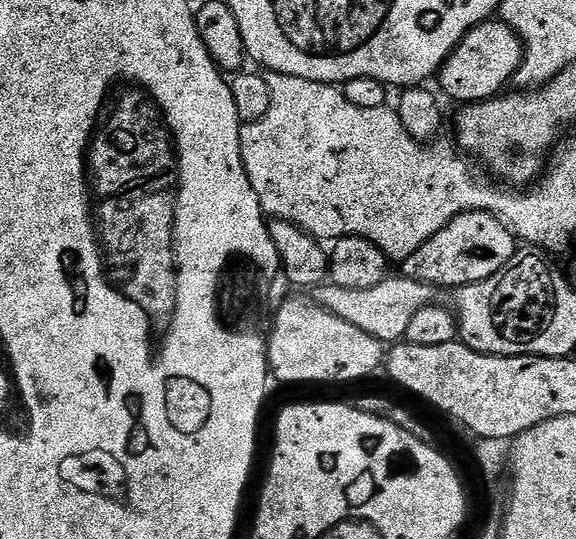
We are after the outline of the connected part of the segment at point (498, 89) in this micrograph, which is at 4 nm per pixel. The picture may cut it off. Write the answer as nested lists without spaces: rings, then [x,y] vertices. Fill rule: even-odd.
[[[499,19],[484,20],[458,42],[438,73],[439,91],[457,100],[457,105],[478,104],[493,99],[505,91],[504,83],[511,81],[524,60],[524,44],[511,26]]]

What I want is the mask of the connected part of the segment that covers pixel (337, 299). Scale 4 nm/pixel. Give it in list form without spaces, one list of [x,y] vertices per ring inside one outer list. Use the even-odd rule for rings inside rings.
[[[403,274],[389,275],[387,280],[378,282],[378,286],[370,286],[370,290],[346,290],[346,286],[338,286],[325,282],[315,289],[314,302],[325,308],[330,314],[342,318],[342,322],[350,322],[350,326],[358,326],[366,334],[381,342],[400,342],[407,337],[410,321],[418,310],[429,307],[438,295],[437,289],[421,280],[415,280]]]

